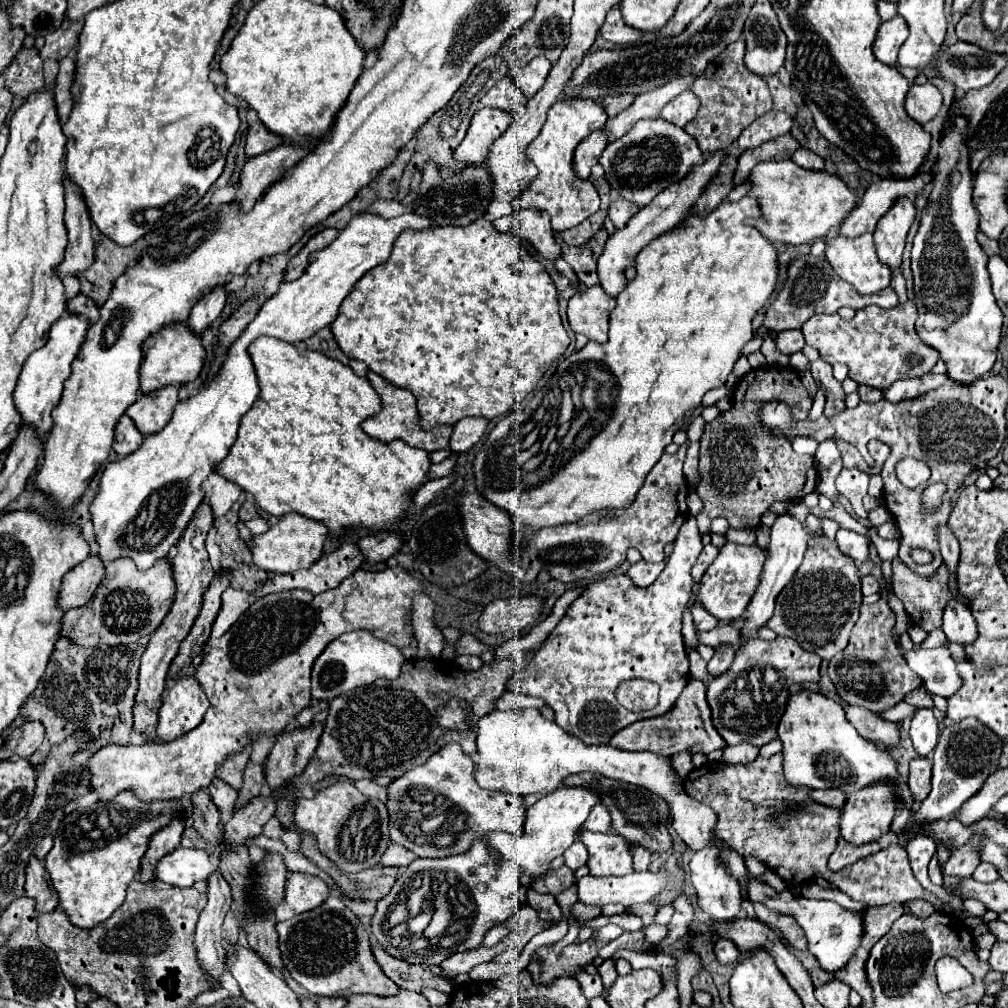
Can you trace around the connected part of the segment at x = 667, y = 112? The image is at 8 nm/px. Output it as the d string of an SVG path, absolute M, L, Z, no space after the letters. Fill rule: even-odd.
M686 90L662 108L660 118L668 120L676 126L686 126L696 116L698 108L700 108L700 100L690 90Z

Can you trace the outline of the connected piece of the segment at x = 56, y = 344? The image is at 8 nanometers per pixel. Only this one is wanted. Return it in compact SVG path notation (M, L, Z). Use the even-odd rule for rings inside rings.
M80 314L62 316L60 320L56 320L52 324L46 346L32 352L28 356L28 360L24 362L24 368L22 368L20 378L18 378L18 386L14 390L14 402L16 402L16 406L18 406L20 414L22 414L24 424L32 426L40 436L46 436L50 432L50 428L52 428L50 412L58 406L58 402L62 398L64 382L72 374L72 360L80 352L84 340L86 340L88 328L90 328L88 318L84 318Z

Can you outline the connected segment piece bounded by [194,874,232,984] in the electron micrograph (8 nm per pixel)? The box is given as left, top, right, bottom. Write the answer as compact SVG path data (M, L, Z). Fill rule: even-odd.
M216 874L208 882L208 902L200 914L194 946L196 946L196 960L206 976L214 978L214 984L220 984L220 976L224 972L224 958L226 950L222 946L222 920L232 904L232 892L228 882Z

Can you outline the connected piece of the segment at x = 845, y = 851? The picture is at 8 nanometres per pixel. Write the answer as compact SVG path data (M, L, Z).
M840 838L836 850L830 856L828 868L832 868L832 872L838 872L840 868L844 868L848 864L854 864L856 860L866 858L866 856L878 852L878 850L880 850L880 844L878 842L868 842L868 844L856 846L856 844L848 844L844 838Z

